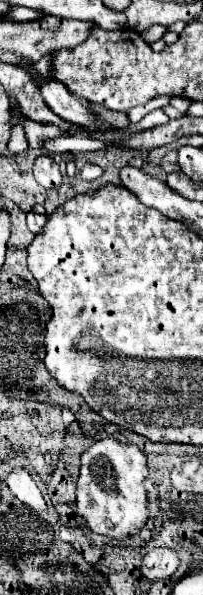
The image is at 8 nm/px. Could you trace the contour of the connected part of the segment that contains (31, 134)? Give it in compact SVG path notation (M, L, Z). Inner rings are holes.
M28 120L24 124L24 128L26 128L30 148L42 148L44 142L66 136L66 132L58 132L58 128L54 128L54 124L34 124L34 120Z

